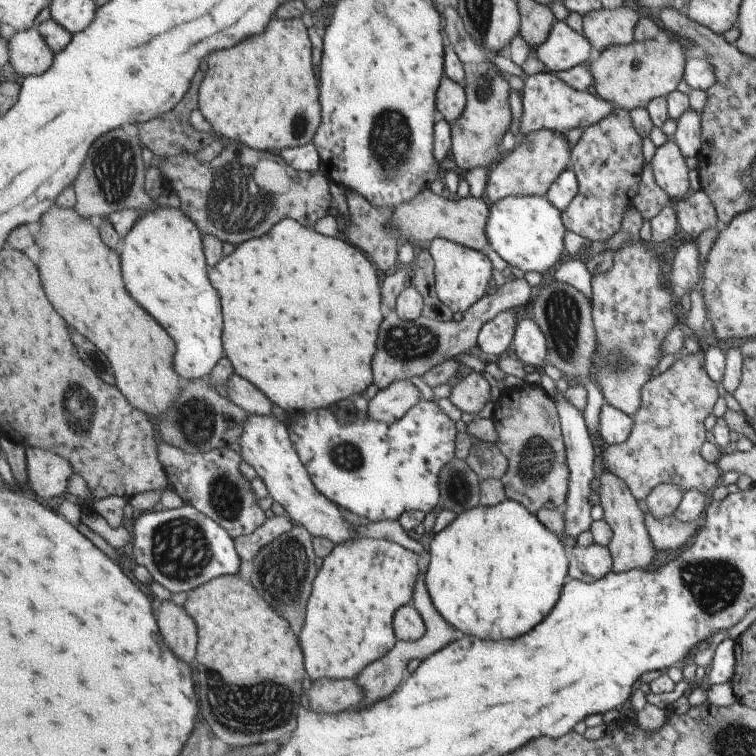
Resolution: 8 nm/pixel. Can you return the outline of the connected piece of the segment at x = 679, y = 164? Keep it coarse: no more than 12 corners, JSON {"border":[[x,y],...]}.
{"border":[[671,137],[649,160],[653,180],[671,202],[694,188]]}

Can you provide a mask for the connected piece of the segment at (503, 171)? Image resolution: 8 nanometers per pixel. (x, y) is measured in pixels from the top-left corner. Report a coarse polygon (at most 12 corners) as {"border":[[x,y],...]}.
{"border":[[567,135],[517,136],[486,198],[542,196],[571,168]]}

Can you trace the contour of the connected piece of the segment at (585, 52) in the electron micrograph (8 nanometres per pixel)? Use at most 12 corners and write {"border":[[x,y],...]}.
{"border":[[556,20],[535,54],[557,73],[589,63],[592,41]]}

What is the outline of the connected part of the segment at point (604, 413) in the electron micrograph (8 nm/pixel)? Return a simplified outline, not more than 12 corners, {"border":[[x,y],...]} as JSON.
{"border":[[611,403],[601,409],[600,436],[623,444],[632,419]]}

